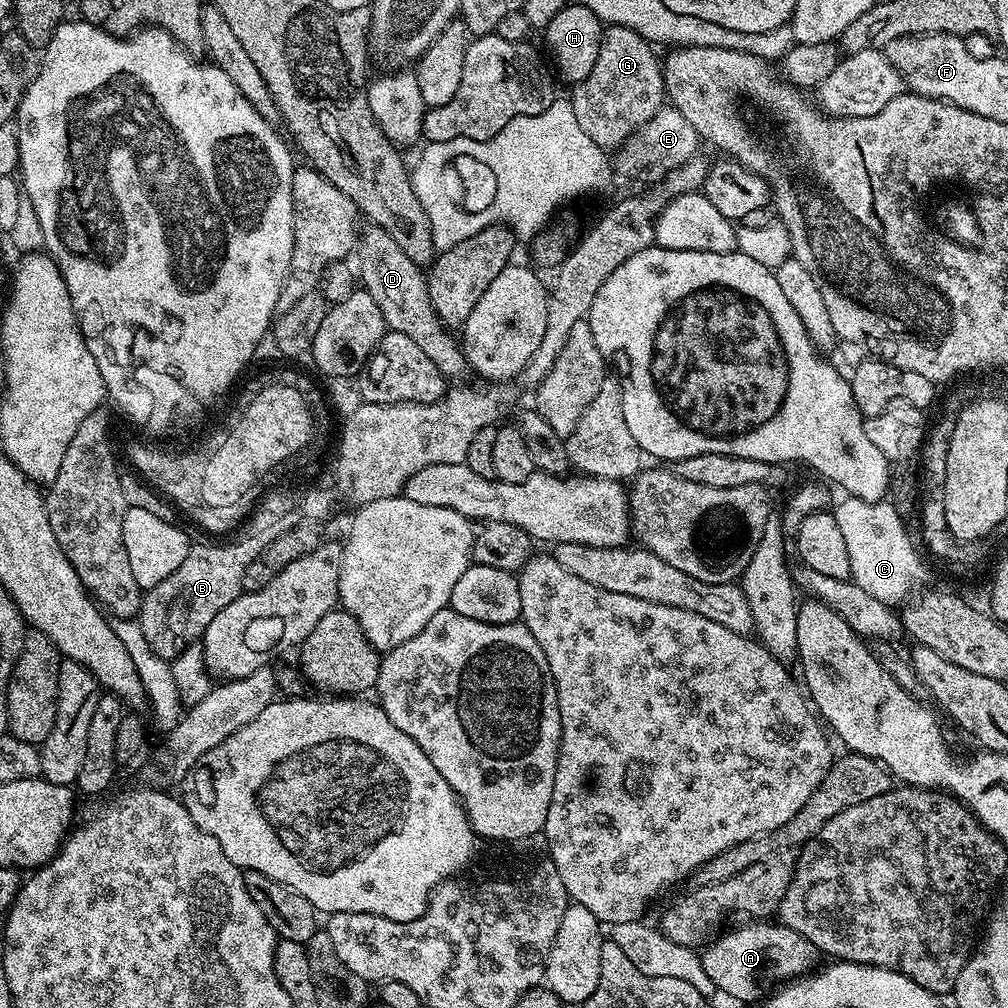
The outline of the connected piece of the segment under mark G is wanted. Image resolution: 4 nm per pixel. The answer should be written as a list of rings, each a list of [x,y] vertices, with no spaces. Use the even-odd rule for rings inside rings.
[[[614,24],[603,29],[601,49],[594,61],[593,69],[583,81],[571,90],[570,103],[574,110],[574,118],[578,118],[578,126],[586,130],[588,137],[599,148],[615,150],[629,140],[644,123],[654,116],[658,109],[665,107],[666,93],[664,90],[664,74],[661,61],[656,60],[653,45],[642,39],[637,32],[621,24]]]

